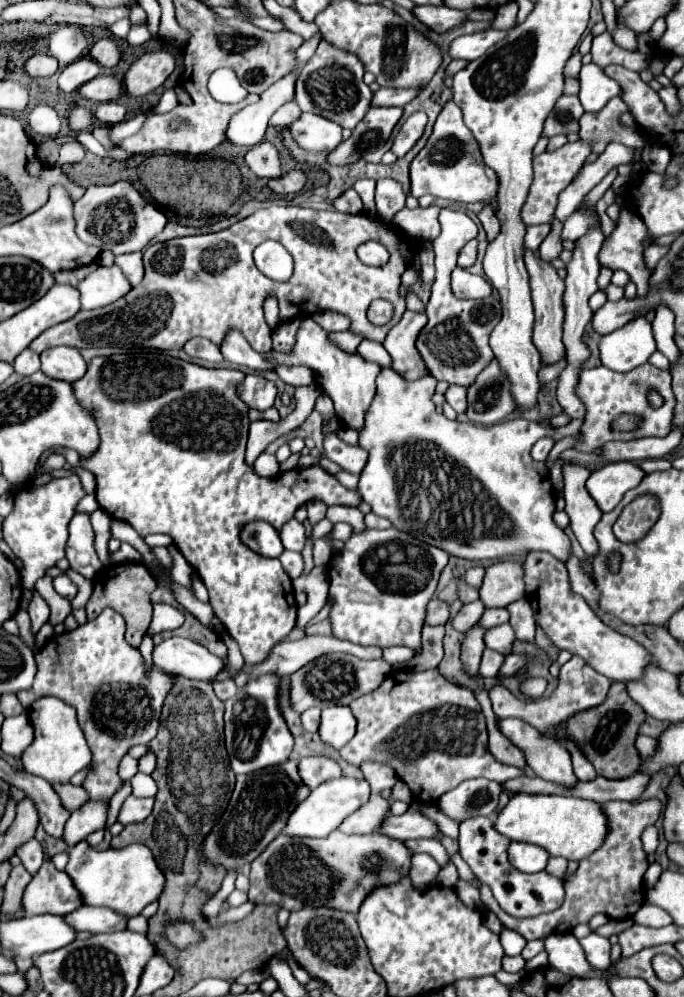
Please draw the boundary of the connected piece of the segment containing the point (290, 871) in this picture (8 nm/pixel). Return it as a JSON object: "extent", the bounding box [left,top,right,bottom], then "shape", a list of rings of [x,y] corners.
{"extent":[248,830,412,914],"shape":[[[336,830],[320,840],[280,834],[252,864],[248,900],[278,904],[290,912],[304,904],[316,904],[356,914],[372,888],[392,884],[400,880],[402,872],[410,872],[410,858],[412,852],[400,840],[384,834],[348,836]]]}

